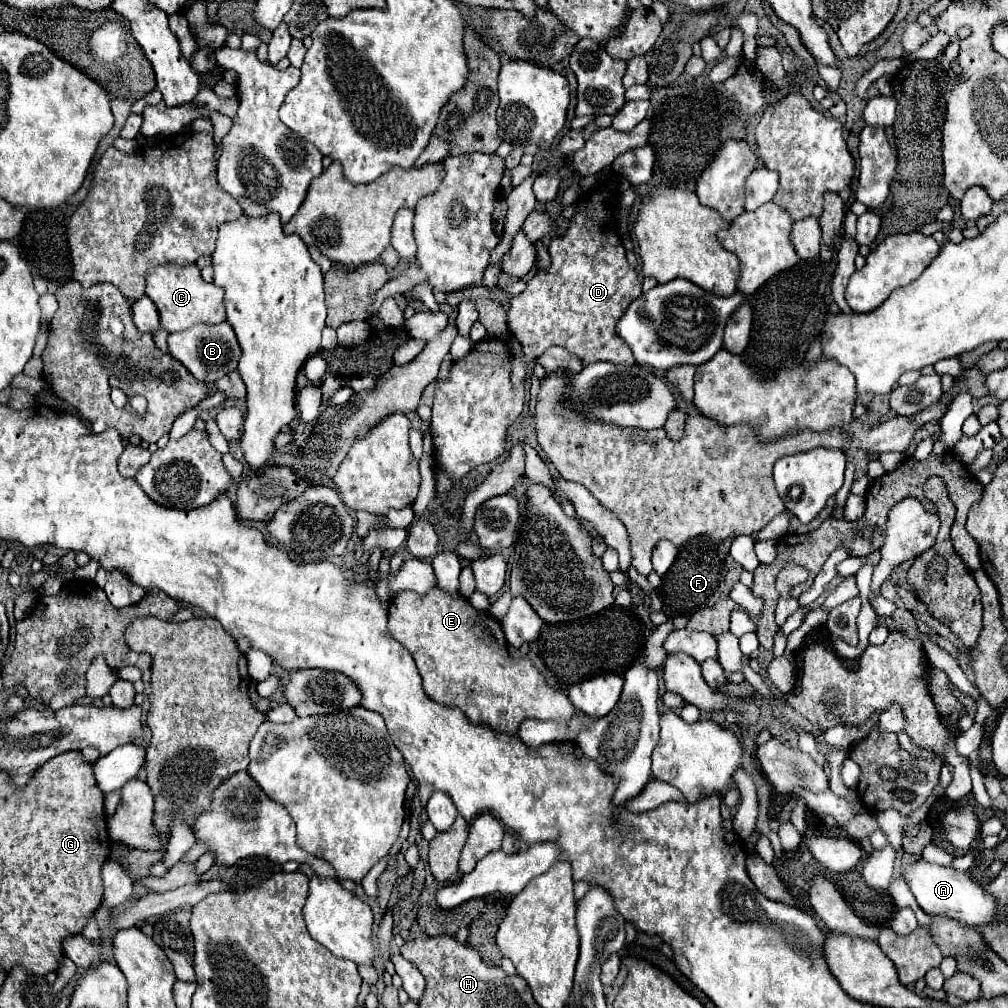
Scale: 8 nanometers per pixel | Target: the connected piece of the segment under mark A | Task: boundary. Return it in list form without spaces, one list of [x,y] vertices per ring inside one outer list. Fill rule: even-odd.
[[[917,859],[905,871],[905,881],[915,895],[919,907],[929,915],[949,915],[965,925],[993,925],[997,921],[997,899],[987,893],[967,871],[957,871],[953,867],[933,867],[925,859]]]

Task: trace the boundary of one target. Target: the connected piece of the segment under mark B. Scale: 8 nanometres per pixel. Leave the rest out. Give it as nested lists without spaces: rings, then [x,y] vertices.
[[[227,321],[219,323],[217,327],[191,327],[189,331],[183,331],[177,335],[171,333],[167,343],[169,343],[169,353],[177,357],[179,363],[183,363],[185,369],[195,379],[205,381],[205,383],[215,383],[217,379],[221,379],[221,375],[235,371],[239,365],[239,357],[241,357],[237,337]]]

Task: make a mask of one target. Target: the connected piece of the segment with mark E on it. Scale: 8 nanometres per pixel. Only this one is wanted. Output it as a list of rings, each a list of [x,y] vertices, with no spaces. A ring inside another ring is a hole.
[[[439,587],[429,589],[425,595],[415,591],[401,591],[389,603],[389,635],[407,647],[411,657],[417,663],[419,675],[423,677],[425,693],[443,705],[459,707],[465,717],[473,723],[485,723],[495,731],[513,735],[523,719],[539,719],[539,721],[569,721],[575,715],[573,703],[567,699],[563,691],[549,687],[537,667],[529,657],[511,659],[507,651],[507,641],[501,631],[497,619],[493,619],[485,611],[477,611],[471,603],[459,595],[445,593]]]

